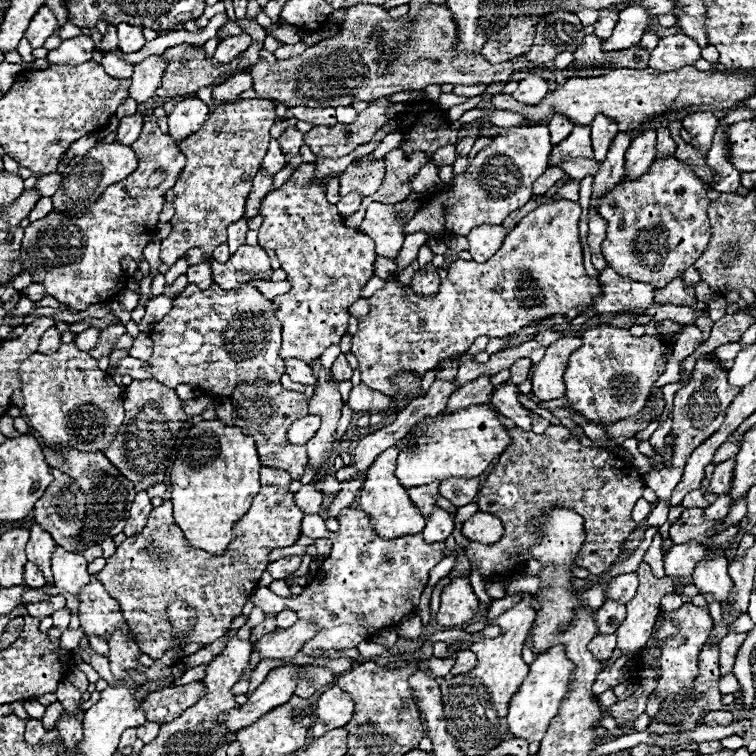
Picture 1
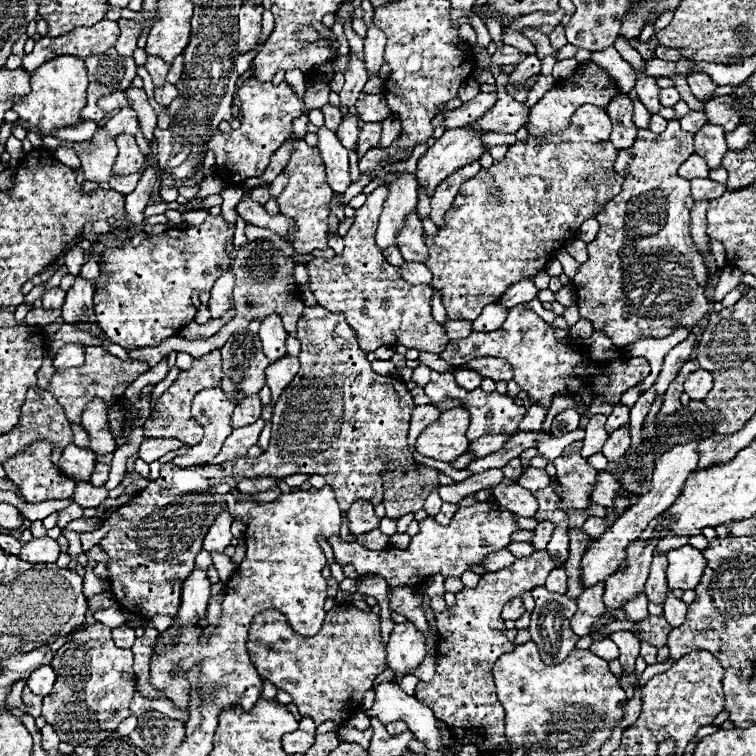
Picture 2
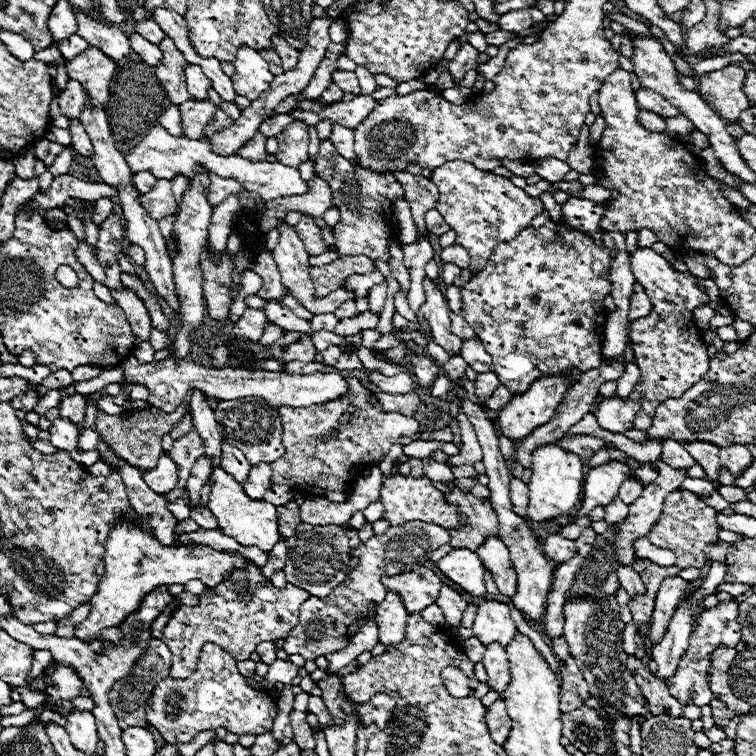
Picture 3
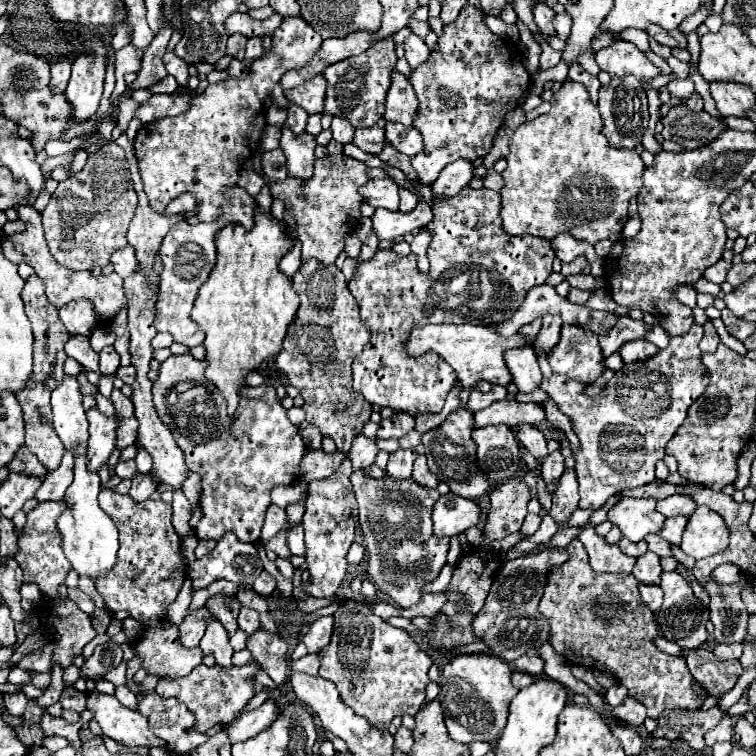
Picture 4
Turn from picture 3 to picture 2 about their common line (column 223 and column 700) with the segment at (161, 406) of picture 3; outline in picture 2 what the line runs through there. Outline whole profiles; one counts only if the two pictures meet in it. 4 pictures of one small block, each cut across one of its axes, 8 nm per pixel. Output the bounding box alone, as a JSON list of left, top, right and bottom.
[684,370,712,400]

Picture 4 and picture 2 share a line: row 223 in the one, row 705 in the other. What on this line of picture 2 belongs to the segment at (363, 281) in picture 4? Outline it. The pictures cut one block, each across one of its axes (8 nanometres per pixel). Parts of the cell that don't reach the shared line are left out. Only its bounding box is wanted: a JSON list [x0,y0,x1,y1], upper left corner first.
[414,550,556,754]

